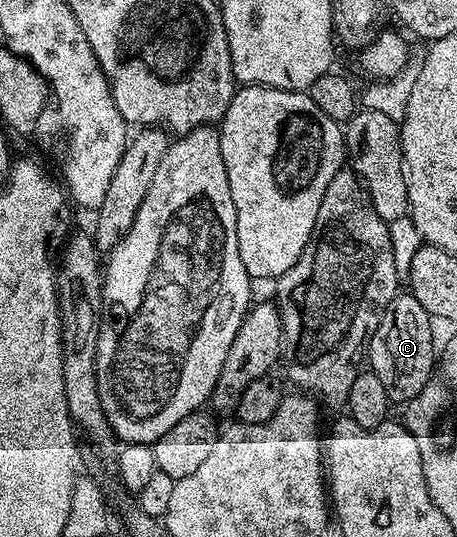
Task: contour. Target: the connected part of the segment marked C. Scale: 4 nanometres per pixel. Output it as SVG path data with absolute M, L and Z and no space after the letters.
M399 294L388 302L380 318L380 326L376 326L370 336L368 368L376 374L376 378L380 378L388 398L398 406L416 398L416 394L431 383L433 376L430 375L436 372L436 337L429 329L429 314L414 296Z

